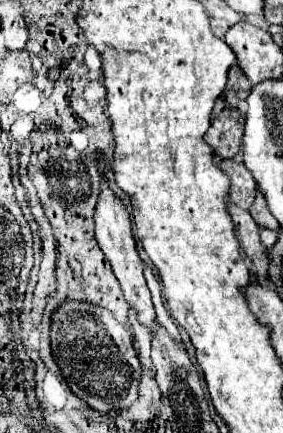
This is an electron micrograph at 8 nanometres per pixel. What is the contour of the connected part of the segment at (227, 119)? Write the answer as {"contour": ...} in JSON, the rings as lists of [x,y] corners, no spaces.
{"contour":[[[223,109],[205,133],[205,141],[215,149],[217,157],[233,159],[241,149],[239,135],[243,137],[243,125],[245,115],[239,109]]]}

